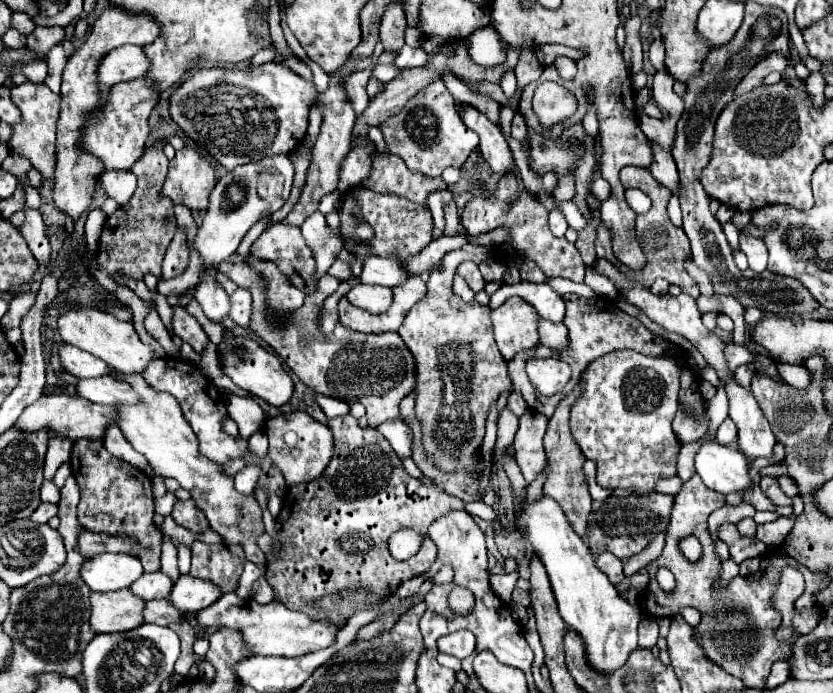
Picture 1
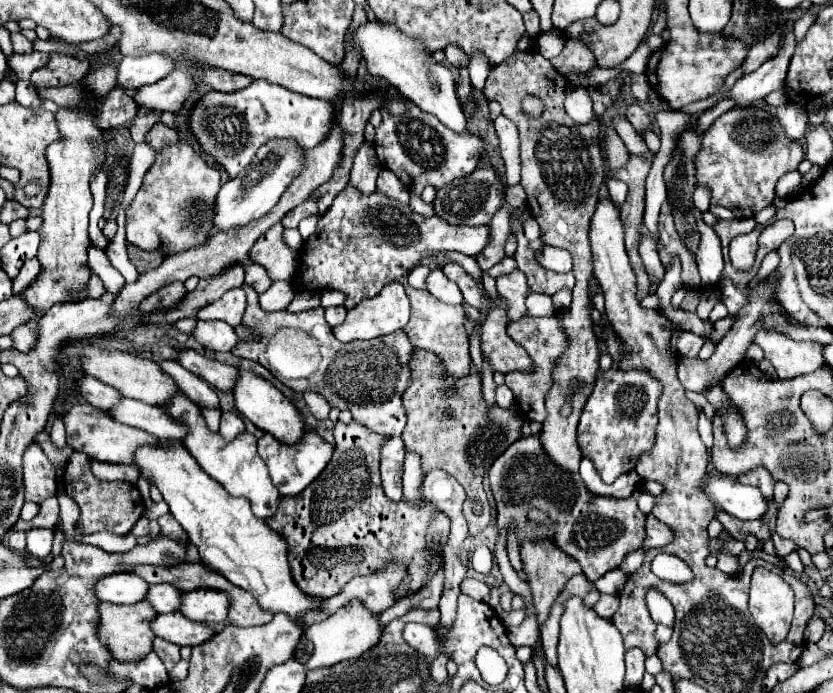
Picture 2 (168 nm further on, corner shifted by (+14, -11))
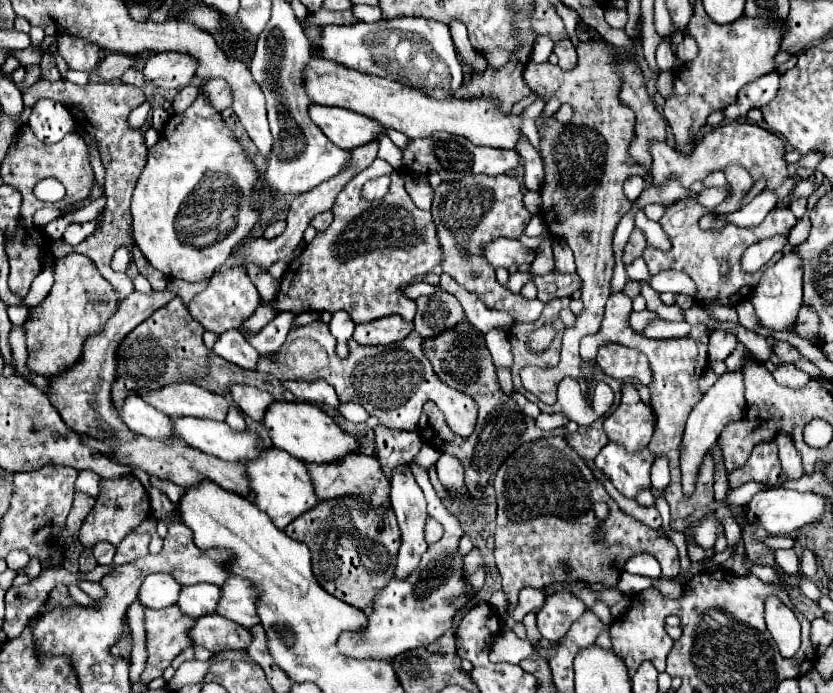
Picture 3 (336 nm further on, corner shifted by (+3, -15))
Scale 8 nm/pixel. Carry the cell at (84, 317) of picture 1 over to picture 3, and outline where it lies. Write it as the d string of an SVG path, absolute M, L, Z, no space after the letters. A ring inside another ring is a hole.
M175 382L167 384L165 388L143 390L139 396L169 418L195 416L207 420L225 420L227 416L227 400L193 382Z

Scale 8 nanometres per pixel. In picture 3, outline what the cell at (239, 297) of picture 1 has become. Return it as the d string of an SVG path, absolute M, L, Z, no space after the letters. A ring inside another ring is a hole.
M233 264L231 268L227 268L223 274L215 274L209 280L209 286L205 288L205 292L197 294L189 304L189 312L191 316L205 328L211 330L215 334L221 334L225 330L231 328L239 328L243 324L243 320L249 320L251 314L255 312L255 308L259 306L259 292L257 288L251 284L245 268L241 268L239 264Z

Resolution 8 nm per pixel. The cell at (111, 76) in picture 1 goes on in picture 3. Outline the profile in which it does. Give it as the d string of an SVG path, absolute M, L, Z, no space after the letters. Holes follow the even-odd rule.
M161 52L149 56L141 72L145 80L153 82L159 88L179 90L191 84L195 76L195 60L179 52Z

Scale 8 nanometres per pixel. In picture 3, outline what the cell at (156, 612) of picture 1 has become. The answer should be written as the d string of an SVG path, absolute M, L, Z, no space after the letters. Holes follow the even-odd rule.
M209 614L195 620L195 626L189 630L189 640L193 646L203 646L219 654L223 650L245 650L251 642L251 632L233 620Z

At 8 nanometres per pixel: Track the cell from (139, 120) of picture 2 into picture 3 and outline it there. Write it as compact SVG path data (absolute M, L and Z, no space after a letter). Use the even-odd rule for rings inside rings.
M185 86L183 90L179 90L177 96L171 102L171 114L183 112L187 106L191 106L193 100L197 98L197 94L199 94L199 88L197 86Z

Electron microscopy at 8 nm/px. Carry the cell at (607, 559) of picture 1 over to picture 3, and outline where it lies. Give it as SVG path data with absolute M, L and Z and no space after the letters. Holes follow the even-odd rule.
M561 590L545 600L545 606L537 612L537 626L543 638L557 642L567 634L567 628L587 610L585 602L575 594Z

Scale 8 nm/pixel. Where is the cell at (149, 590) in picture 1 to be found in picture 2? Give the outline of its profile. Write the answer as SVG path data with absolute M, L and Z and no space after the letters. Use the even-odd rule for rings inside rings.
M152 584L146 600L160 614L176 612L180 608L180 604L182 604L182 590L172 586L172 584Z

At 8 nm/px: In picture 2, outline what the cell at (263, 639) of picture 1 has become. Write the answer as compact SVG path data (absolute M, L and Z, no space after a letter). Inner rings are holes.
M350 600L344 604L336 614L328 616L326 620L312 624L306 628L304 638L314 644L314 652L308 658L306 668L322 668L322 666L334 666L344 660L360 658L364 652L374 648L384 632L384 626L380 624L380 616L370 612L362 600Z

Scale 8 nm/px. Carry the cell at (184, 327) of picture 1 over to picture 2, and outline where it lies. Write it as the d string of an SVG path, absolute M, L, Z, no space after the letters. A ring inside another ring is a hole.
M194 350L182 352L178 356L178 362L180 362L180 366L184 366L192 374L200 376L210 386L214 386L218 392L224 392L224 394L232 394L236 388L236 382L240 378L240 372L236 368L220 364L216 360L210 360Z

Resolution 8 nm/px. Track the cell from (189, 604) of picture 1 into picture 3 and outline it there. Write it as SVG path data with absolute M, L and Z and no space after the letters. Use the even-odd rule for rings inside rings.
M229 576L227 584L221 586L221 598L215 612L241 624L243 628L259 624L259 614L255 610L255 592L251 584L241 576Z

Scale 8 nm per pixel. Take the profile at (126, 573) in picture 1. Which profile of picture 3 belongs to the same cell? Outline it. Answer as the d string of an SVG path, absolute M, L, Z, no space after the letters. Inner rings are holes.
M149 574L139 588L139 602L147 608L159 610L159 608L167 608L171 604L177 602L181 584L177 584L171 576L167 574Z

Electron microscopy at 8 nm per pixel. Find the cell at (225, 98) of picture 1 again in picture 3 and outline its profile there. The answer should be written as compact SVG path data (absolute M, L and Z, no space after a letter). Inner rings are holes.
M311 104L309 116L321 132L343 150L357 148L383 136L383 126L379 122L347 108L323 108L321 104Z

